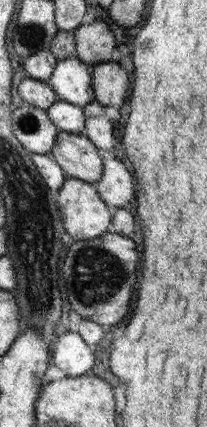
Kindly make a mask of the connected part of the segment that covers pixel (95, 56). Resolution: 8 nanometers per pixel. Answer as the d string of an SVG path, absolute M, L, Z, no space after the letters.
M106 21L80 25L73 33L78 60L90 66L112 61L116 38Z

